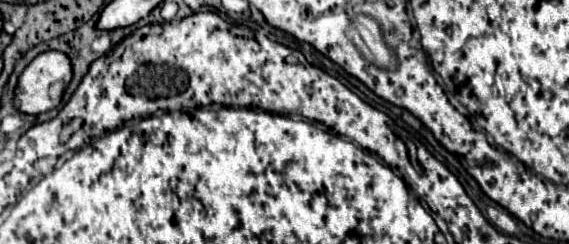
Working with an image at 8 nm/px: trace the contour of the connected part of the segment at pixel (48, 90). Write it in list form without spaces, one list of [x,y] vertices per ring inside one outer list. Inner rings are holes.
[[[46,51],[40,53],[20,75],[18,85],[16,85],[16,101],[22,113],[30,113],[30,115],[38,115],[44,111],[50,111],[54,107],[60,105],[62,93],[64,89],[70,85],[72,81],[72,63],[68,59],[68,55],[64,55],[62,51]]]

